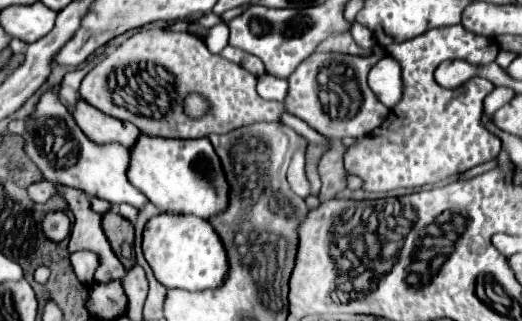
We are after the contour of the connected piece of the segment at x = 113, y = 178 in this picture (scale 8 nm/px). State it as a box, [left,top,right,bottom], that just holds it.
[25,89,147,209]

